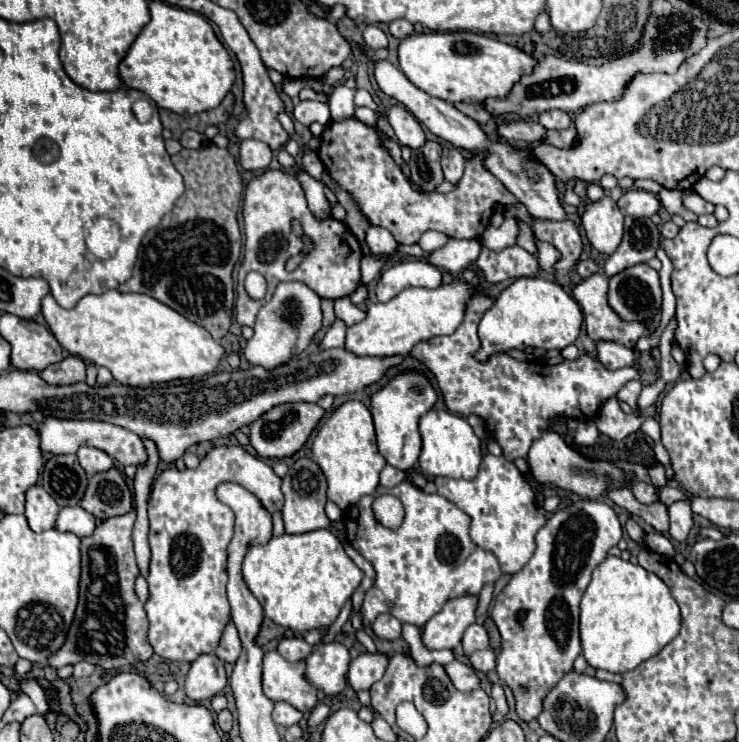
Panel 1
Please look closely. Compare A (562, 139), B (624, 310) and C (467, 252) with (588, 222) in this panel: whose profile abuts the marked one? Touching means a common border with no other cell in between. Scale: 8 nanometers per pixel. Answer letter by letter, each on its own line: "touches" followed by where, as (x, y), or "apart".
A: apart
B: apart
C: apart

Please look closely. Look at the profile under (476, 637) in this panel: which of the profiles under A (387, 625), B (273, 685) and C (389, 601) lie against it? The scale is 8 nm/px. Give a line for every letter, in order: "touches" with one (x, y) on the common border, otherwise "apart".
A: apart
B: apart
C: apart

